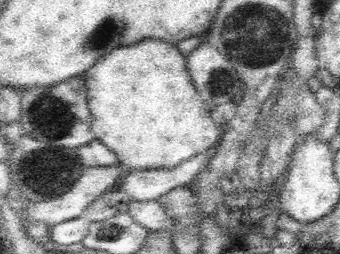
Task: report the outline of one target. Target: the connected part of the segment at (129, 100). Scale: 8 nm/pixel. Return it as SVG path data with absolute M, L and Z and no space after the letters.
M145 40L111 51L91 67L82 78L87 86L87 102L95 140L101 141L127 169L175 169L200 153L210 151L218 143L222 128L213 122L210 111L200 99L186 67L186 58L175 45Z

